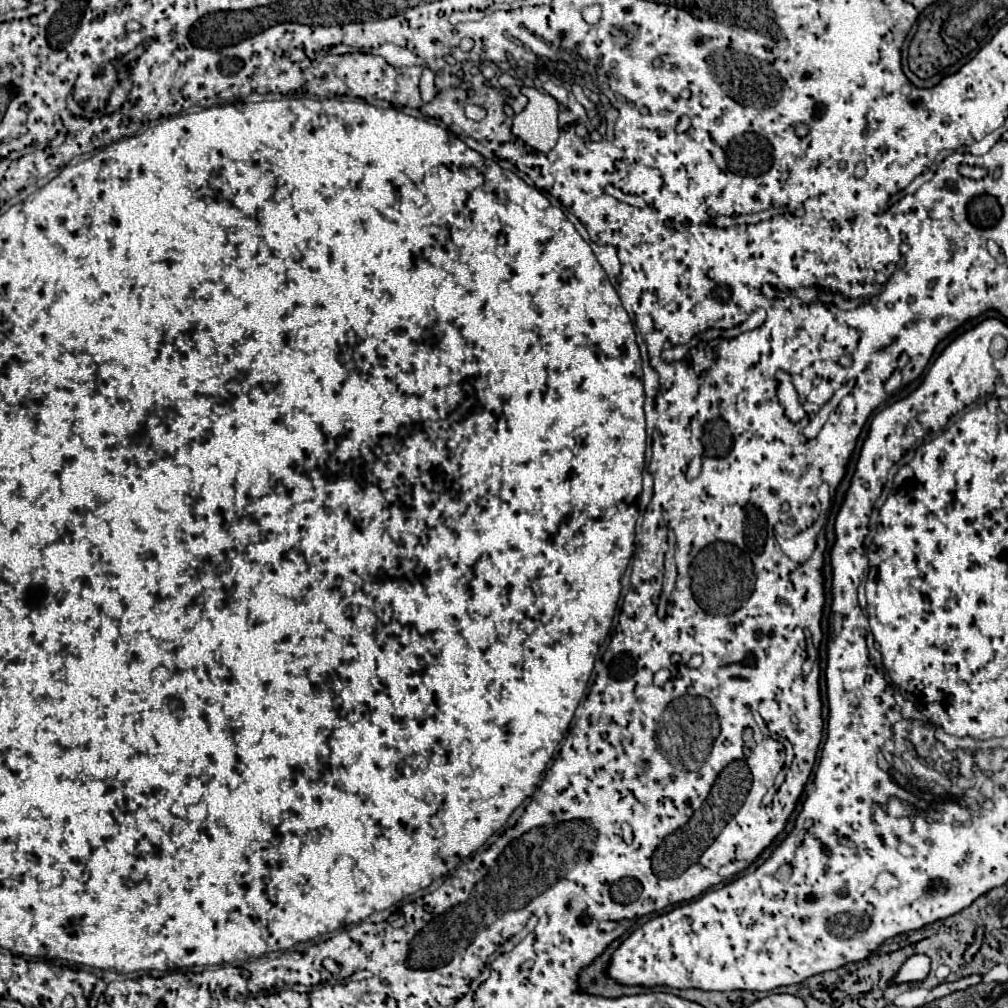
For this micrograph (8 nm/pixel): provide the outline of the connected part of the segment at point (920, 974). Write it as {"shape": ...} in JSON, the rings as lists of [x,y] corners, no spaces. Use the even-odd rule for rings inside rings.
{"shape":[[[916,954],[916,956],[910,956],[904,966],[900,968],[900,972],[896,974],[894,982],[920,982],[928,976],[928,970],[930,970],[930,958],[924,956],[924,954]]]}

